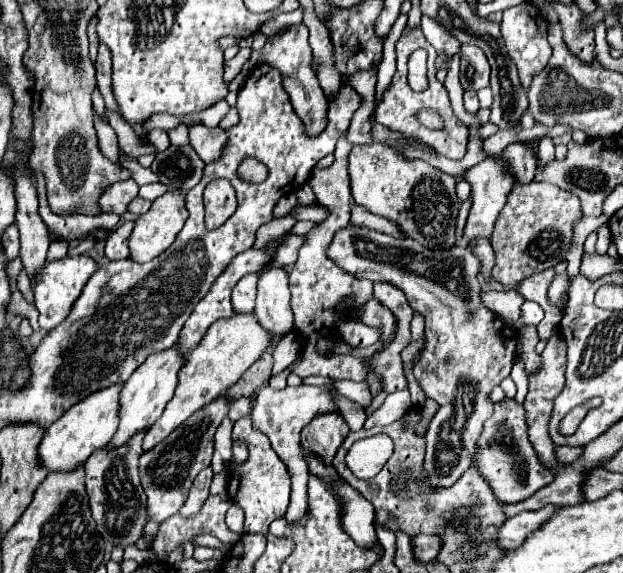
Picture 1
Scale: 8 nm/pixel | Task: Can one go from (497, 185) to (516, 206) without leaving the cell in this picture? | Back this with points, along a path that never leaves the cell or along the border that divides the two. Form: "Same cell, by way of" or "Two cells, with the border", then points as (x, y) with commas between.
Two cells, with the border (491, 239), (495, 222), (501, 210), (507, 204), (509, 194), (516, 186), (516, 183)

